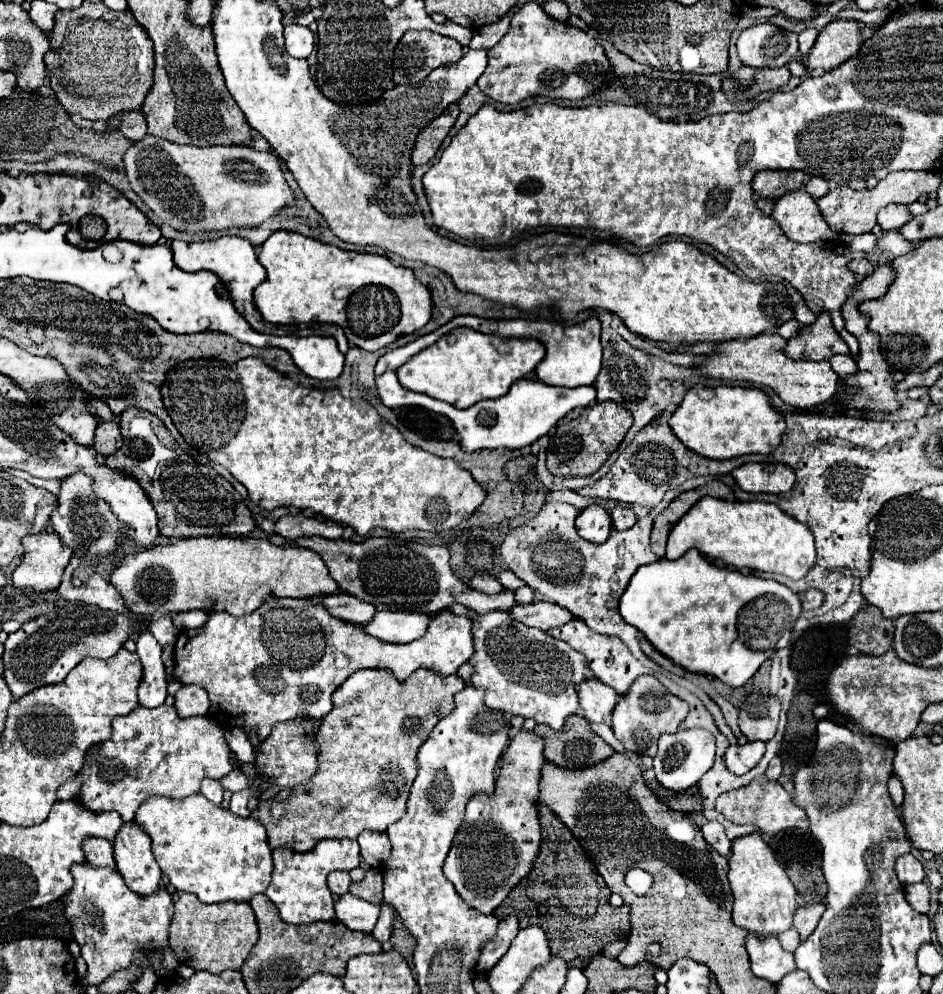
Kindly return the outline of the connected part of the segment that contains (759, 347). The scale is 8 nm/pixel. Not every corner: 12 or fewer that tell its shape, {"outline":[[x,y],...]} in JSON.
{"outline":[[779,334],[717,344],[703,372],[769,386],[795,408],[831,400],[827,360],[791,360]]}

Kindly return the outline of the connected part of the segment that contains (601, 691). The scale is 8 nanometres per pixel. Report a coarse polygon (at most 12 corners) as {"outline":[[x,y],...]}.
{"outline":[[597,678],[579,682],[583,716],[601,724],[617,704],[617,692]]}

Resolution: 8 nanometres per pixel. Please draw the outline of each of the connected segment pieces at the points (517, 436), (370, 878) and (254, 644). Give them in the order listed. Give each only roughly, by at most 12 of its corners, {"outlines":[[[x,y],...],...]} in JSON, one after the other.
{"outlines":[[[395,372],[377,378],[385,406],[447,416],[465,452],[523,448],[593,386],[519,380],[467,410],[405,390]],[[371,868],[351,893],[374,904],[383,902],[383,874]],[[319,598],[213,612],[175,644],[223,728],[321,718],[359,668],[455,674],[471,620],[387,644]]]}

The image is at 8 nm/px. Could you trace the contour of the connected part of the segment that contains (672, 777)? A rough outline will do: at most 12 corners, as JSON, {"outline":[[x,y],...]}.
{"outline":[[703,728],[659,736],[657,780],[687,790],[715,762]]}

